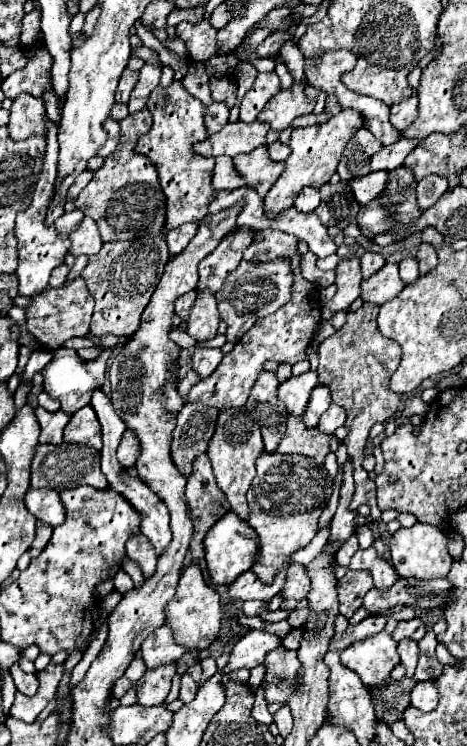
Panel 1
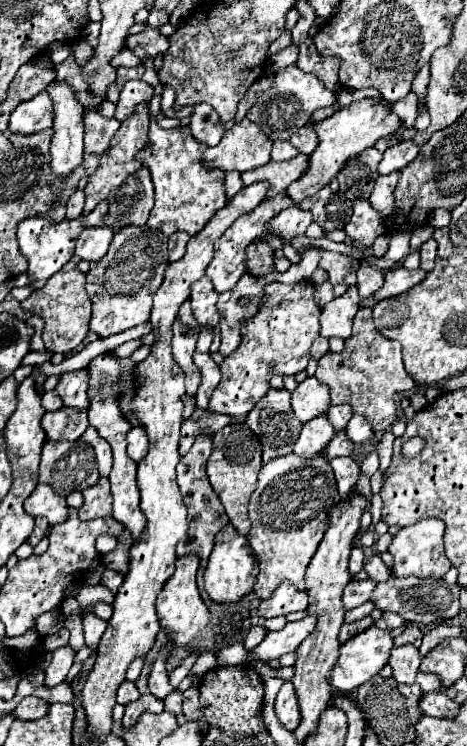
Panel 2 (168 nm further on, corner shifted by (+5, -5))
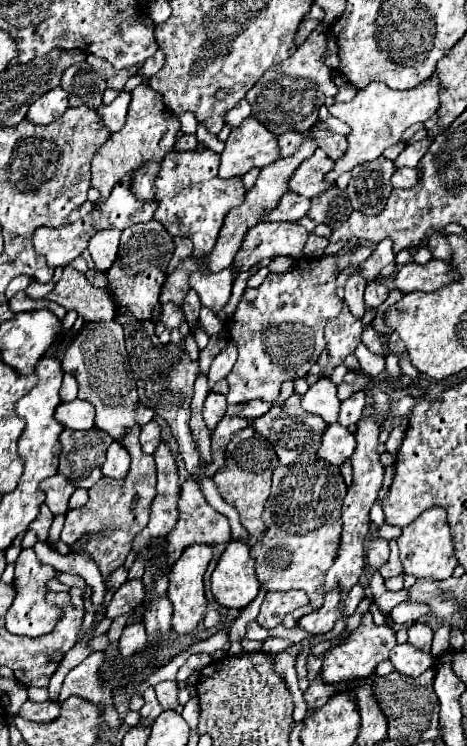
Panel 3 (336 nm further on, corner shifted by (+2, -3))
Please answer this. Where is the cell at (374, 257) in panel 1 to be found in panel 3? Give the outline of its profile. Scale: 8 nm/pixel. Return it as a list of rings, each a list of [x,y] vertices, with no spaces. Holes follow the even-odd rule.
[[[373,279],[365,287],[365,305],[379,307],[387,299],[387,295],[389,295],[389,289],[379,279]]]

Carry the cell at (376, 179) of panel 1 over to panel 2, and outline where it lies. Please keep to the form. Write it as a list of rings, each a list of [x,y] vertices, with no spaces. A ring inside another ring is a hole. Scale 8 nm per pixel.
[[[394,171],[390,175],[380,175],[374,183],[374,191],[370,195],[370,205],[380,211],[382,215],[390,215],[390,211],[394,211],[394,187],[400,179],[400,173]]]

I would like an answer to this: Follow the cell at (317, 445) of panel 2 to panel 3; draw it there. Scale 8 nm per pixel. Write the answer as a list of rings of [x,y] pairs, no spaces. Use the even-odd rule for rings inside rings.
[[[329,423],[325,427],[325,437],[317,449],[317,455],[333,465],[341,465],[355,451],[355,435],[339,423]]]

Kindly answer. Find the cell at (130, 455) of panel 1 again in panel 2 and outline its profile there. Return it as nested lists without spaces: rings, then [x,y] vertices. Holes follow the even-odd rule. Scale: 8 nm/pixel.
[[[134,427],[128,435],[128,455],[136,463],[148,453],[148,435],[144,427]]]

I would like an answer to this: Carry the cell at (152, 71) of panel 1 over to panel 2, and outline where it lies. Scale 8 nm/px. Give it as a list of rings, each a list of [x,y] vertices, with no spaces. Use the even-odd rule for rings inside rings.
[[[134,79],[134,81],[128,81],[120,93],[120,99],[116,103],[116,113],[114,113],[114,119],[118,121],[124,121],[128,119],[132,113],[134,113],[134,105],[138,103],[148,103],[154,95],[154,89],[140,81],[140,79]]]

